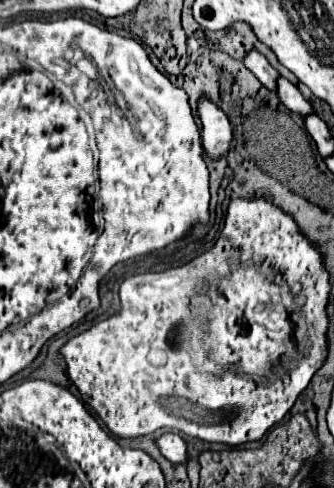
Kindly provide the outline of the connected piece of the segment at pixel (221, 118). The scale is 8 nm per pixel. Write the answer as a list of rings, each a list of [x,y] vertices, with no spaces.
[[[206,94],[200,96],[198,116],[202,122],[202,144],[208,156],[212,158],[226,156],[232,140],[232,128],[228,116]]]

